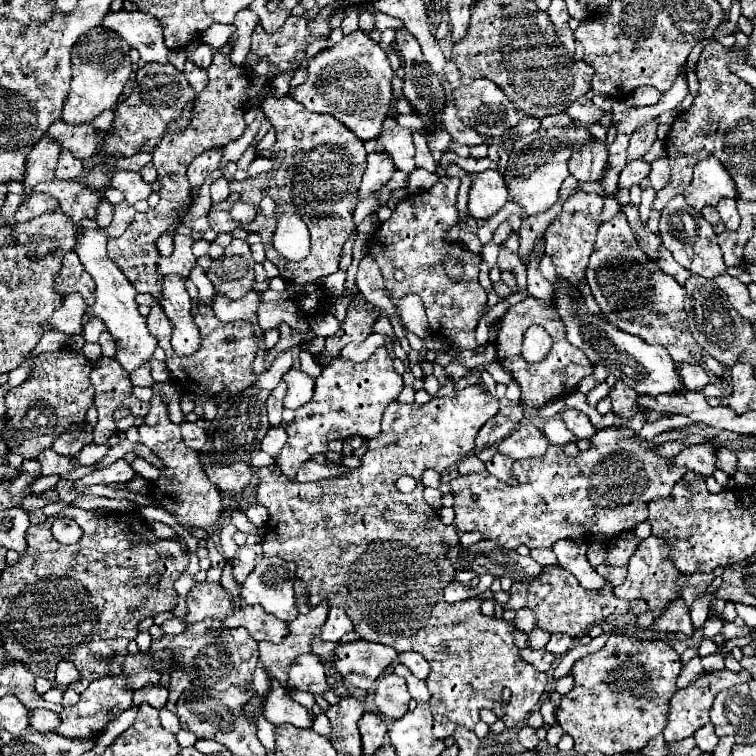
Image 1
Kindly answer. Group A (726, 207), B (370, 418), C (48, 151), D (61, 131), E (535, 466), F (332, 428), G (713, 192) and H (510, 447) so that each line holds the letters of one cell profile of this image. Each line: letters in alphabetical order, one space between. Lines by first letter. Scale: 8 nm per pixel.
A
B F
C
D
E
G
H

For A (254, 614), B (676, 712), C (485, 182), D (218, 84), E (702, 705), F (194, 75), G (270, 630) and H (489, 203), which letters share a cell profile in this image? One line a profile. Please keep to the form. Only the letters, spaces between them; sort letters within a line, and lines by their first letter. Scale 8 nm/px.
A G
B E
C H
D
F

